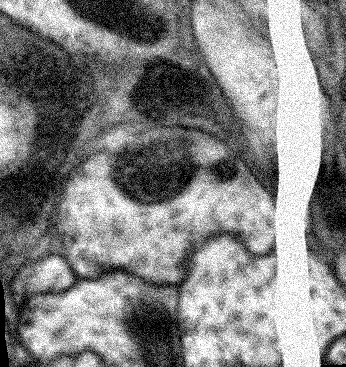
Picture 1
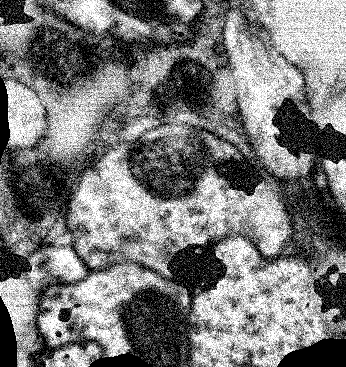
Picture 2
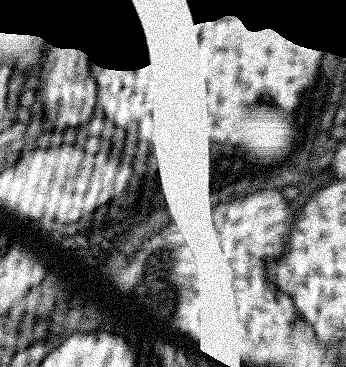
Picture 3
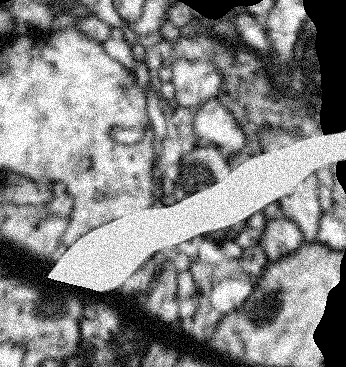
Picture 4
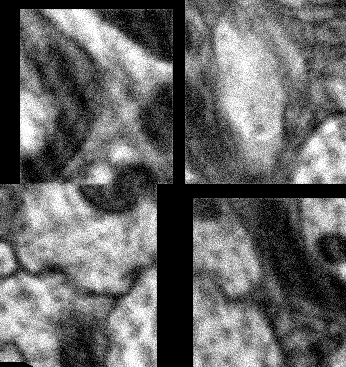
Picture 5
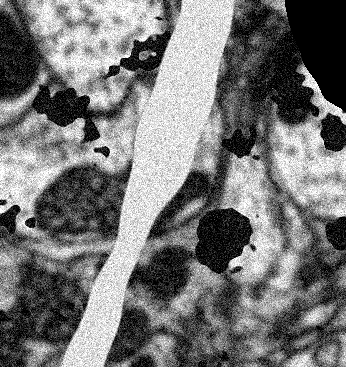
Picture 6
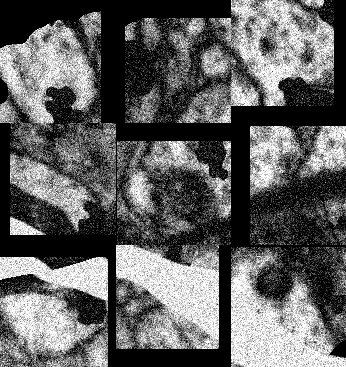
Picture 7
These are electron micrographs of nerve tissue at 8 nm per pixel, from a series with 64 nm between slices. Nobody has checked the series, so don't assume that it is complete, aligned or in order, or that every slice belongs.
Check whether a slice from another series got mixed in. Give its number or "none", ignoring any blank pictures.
4

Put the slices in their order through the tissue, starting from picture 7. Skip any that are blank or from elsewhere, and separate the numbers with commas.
7, 3, 5, 1, 2, 6

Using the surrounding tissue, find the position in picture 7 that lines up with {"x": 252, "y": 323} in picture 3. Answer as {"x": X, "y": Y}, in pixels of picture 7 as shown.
{"x": 254, "y": 143}

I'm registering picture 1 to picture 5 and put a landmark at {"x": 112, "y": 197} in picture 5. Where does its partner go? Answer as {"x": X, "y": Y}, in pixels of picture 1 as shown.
{"x": 159, "y": 188}

